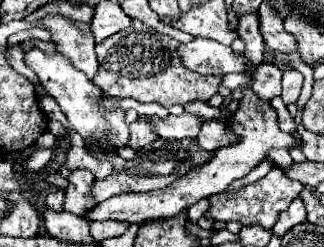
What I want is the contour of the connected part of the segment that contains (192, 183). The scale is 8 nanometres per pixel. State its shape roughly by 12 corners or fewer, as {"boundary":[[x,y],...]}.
{"boundary":[[243,89],[227,129],[237,145],[161,191],[115,195],[87,221],[141,225],[225,191],[275,147],[291,149],[275,109]]}

